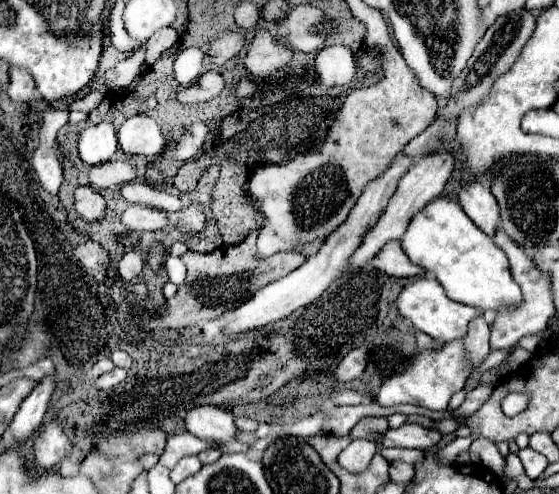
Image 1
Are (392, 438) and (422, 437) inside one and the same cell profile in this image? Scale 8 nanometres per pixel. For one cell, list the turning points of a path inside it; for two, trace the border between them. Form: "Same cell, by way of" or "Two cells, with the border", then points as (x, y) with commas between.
Same cell, by way of (408, 440)

